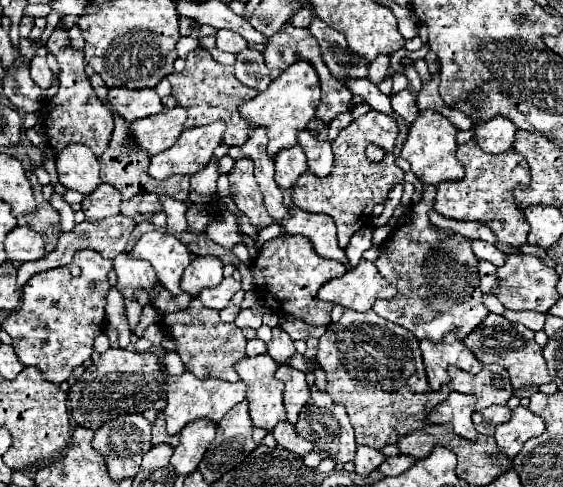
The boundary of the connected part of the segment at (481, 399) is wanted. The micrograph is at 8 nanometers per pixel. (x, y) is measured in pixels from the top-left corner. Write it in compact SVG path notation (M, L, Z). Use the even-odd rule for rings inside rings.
M496 363L482 365L478 375L470 375L462 369L450 367L450 387L458 393L472 393L478 397L476 411L482 411L492 405L506 405L512 397L512 383L508 371Z

